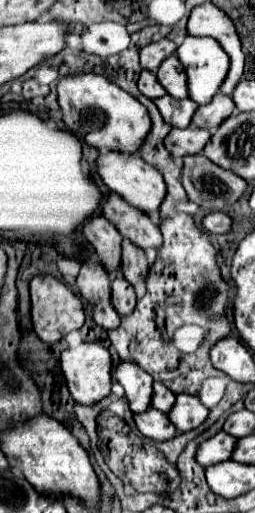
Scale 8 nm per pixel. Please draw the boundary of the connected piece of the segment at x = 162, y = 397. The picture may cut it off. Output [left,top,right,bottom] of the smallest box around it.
[152,381,176,413]

